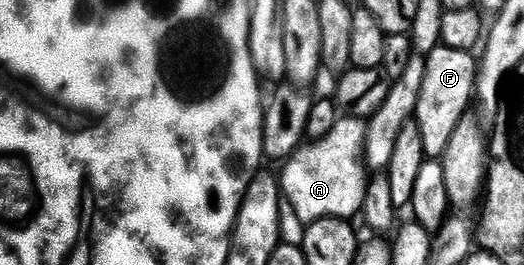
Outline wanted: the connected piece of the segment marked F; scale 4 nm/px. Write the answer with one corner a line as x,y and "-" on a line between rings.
437,46
426,56
425,81
421,85
421,97
417,101
414,123
421,129
423,154
435,161
446,153
450,138
458,123
468,114
471,97
476,94
477,59
472,52

